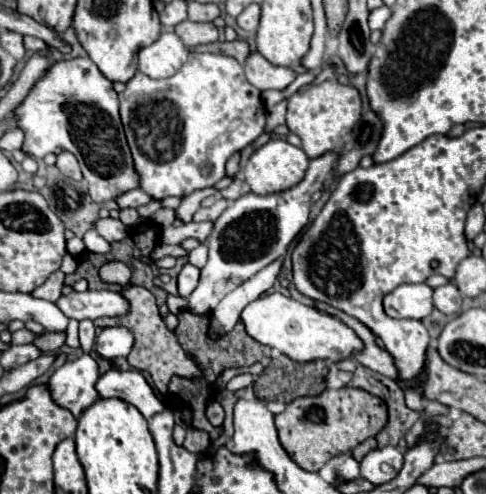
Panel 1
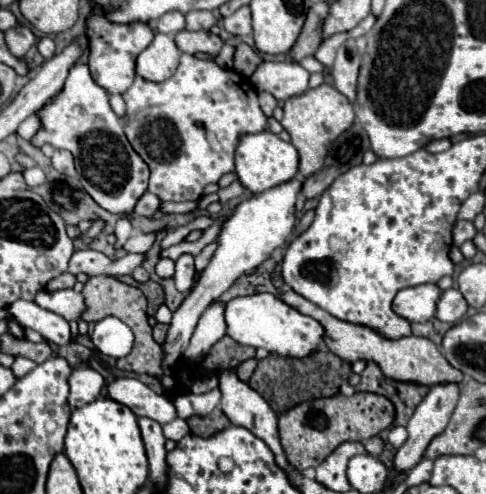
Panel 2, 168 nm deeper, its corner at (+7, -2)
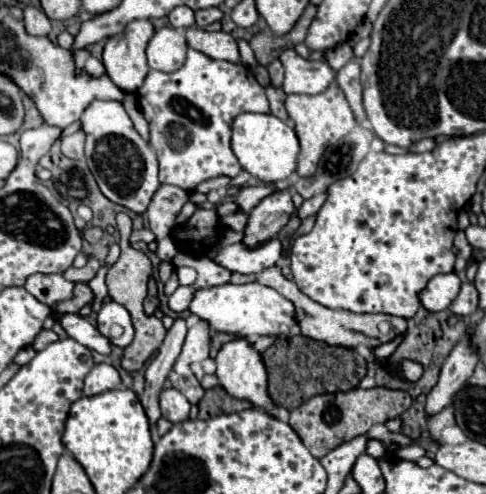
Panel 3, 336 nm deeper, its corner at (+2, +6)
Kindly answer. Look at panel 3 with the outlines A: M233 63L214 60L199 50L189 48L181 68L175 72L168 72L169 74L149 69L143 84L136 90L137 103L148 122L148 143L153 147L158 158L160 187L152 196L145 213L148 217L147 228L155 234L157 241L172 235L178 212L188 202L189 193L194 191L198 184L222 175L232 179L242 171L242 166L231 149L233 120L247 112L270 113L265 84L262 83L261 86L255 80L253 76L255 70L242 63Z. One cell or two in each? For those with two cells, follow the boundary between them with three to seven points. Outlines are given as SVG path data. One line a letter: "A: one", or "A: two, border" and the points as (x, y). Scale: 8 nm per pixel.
A: two, border (160, 185), (162, 183), (176, 185), (188, 193)

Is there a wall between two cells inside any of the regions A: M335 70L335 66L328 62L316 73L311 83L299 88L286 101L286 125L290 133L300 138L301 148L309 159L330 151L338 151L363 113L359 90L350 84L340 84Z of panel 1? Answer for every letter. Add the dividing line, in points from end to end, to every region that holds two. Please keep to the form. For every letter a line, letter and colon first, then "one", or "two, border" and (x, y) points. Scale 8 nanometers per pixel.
A: one

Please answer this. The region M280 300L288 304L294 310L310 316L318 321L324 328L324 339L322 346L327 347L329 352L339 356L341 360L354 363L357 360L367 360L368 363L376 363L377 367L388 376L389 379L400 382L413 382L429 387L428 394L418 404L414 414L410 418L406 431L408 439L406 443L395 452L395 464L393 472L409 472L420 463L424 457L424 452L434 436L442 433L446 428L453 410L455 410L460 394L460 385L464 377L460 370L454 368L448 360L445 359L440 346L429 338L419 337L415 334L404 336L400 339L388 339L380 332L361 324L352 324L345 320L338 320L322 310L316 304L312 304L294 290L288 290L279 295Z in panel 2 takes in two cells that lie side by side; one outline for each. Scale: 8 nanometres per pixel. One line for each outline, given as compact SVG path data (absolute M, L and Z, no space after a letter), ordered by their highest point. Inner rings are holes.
M288 290L279 295L280 300L288 304L294 310L310 316L318 321L324 328L324 339L322 346L327 347L329 352L333 352L335 356L339 356L341 360L354 363L357 360L367 360L368 363L376 363L377 367L388 376L389 379L400 382L413 382L428 387L434 384L442 384L447 382L461 383L464 377L460 370L454 368L448 360L445 359L440 346L429 338L419 337L415 334L404 336L400 339L388 339L380 332L361 324L352 324L345 320L338 320L322 310L316 304L312 304L294 290Z
M457 382L434 384L429 387L428 394L426 394L422 402L418 404L408 425L405 427L406 431L408 431L408 439L406 443L395 452L393 472L409 472L416 464L420 463L432 438L438 436L438 434L442 433L444 428L446 428L450 417L452 417L453 410L455 410L458 403L459 394L460 385Z

